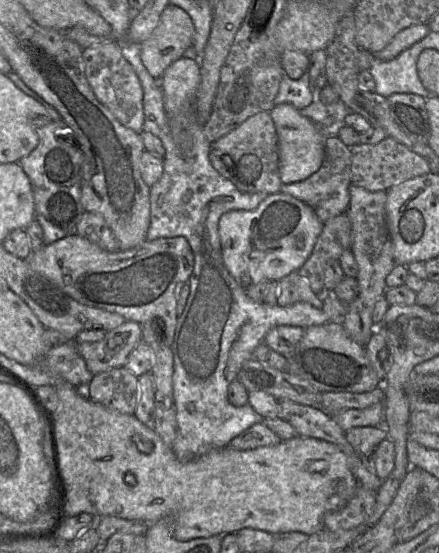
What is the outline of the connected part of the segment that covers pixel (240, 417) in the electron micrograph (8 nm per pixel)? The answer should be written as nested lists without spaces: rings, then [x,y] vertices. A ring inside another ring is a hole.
[[[122,39],[121,49],[143,88],[143,130],[158,137],[165,149],[163,173],[150,188],[150,225],[146,239],[184,237],[194,256],[193,271],[187,282],[190,294],[184,311],[178,317],[171,345],[174,356],[173,397],[178,424],[172,449],[180,461],[188,462],[213,449],[226,447],[240,433],[263,420],[248,403],[239,407],[230,404],[228,387],[237,379],[243,364],[253,358],[255,348],[263,342],[268,331],[280,325],[307,328],[330,321],[342,323],[345,304],[333,293],[322,296],[322,308],[305,302],[284,307],[267,305],[254,302],[246,295],[246,290],[224,264],[219,220],[231,210],[257,208],[269,194],[241,192],[222,177],[210,162],[211,143],[196,119],[194,108],[169,123],[163,92],[155,87],[154,78],[142,64],[141,45]]]

